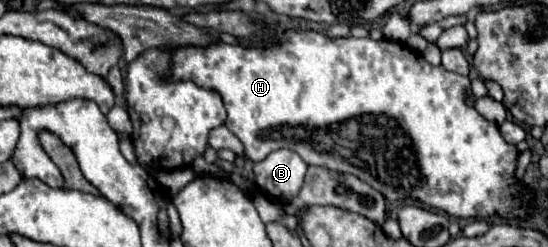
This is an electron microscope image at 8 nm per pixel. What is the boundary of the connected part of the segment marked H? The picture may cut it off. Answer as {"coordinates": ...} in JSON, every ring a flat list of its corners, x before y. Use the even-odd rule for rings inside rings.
{"coordinates":[[288,31,278,47,240,47,226,43,216,43,206,49,178,47,172,51,172,79,190,79,222,95,228,111,226,127,240,137,244,155,250,161,262,161,270,151,286,147,296,151,308,165,356,175,360,181,378,189,388,201,412,197,462,219,492,213,524,217,528,213,524,203,528,193,524,193,514,177,518,151,504,141,496,123,486,121,466,103,470,79,442,65,430,65,404,43,388,39,374,41,368,37,340,37,332,41,316,31],[344,125,346,143,342,137,340,157,340,127]]}

